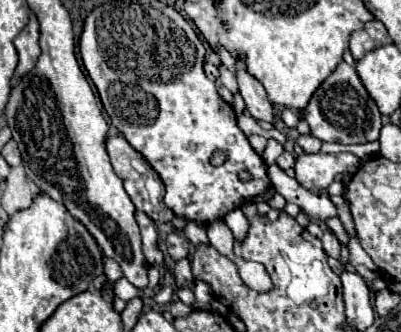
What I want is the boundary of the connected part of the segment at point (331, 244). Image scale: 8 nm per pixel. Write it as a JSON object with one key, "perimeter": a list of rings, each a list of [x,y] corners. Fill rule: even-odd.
{"perimeter":[[[322,226],[324,230],[324,236],[322,236],[322,244],[324,244],[324,250],[328,256],[334,256],[334,258],[340,258],[340,242],[338,238],[334,236],[332,230],[328,230],[328,226]]]}

